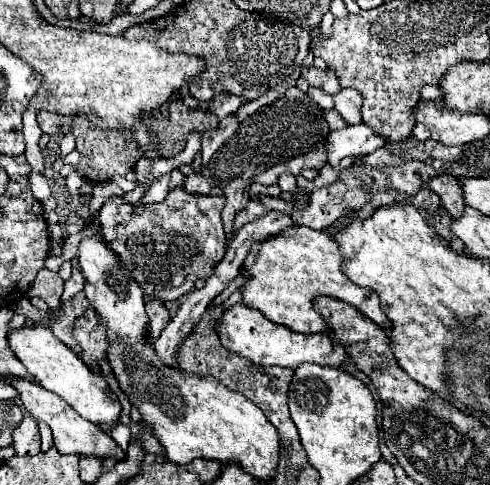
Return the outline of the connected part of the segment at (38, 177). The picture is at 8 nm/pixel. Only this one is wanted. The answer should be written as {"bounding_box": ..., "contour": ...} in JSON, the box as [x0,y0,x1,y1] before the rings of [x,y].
{"bounding_box":[30,172,50,200],"contour":[[[32,172],[32,174],[30,174],[30,186],[32,186],[32,194],[34,194],[38,200],[50,198],[50,186],[48,186],[48,180],[46,180],[42,174]]]}

